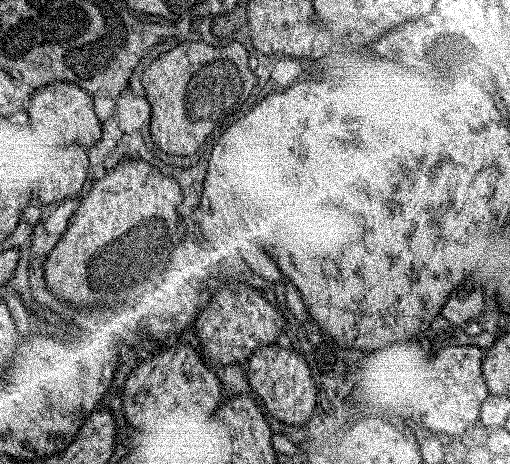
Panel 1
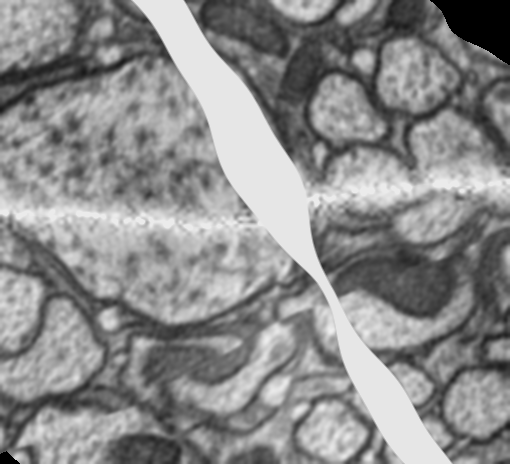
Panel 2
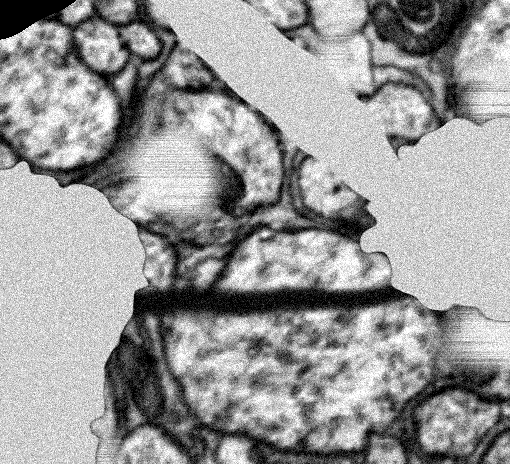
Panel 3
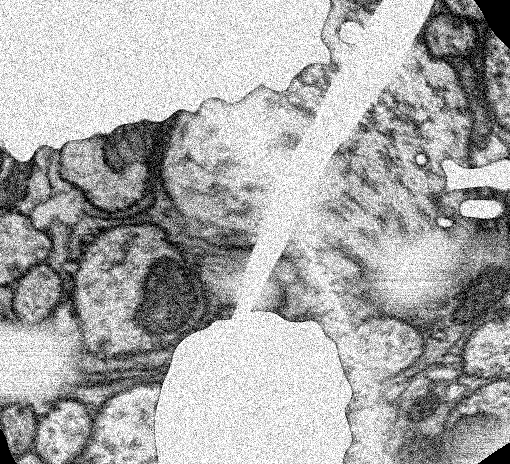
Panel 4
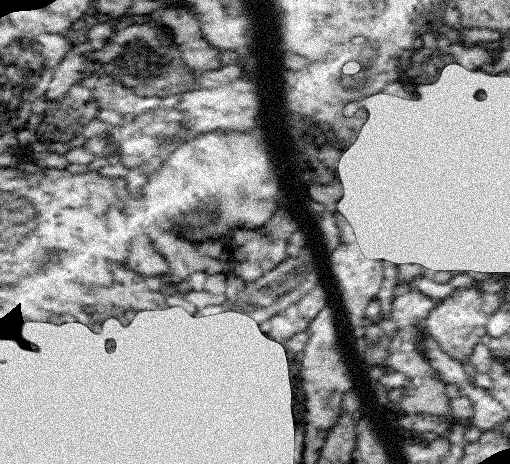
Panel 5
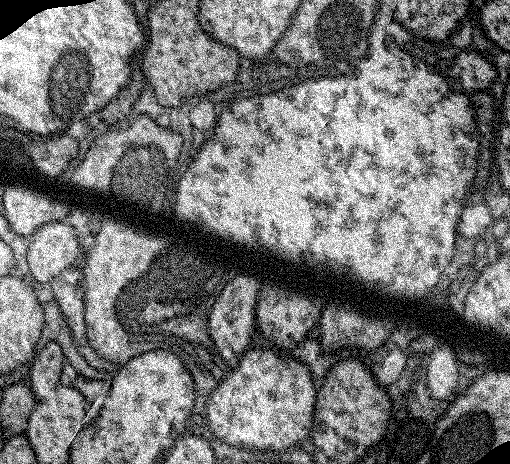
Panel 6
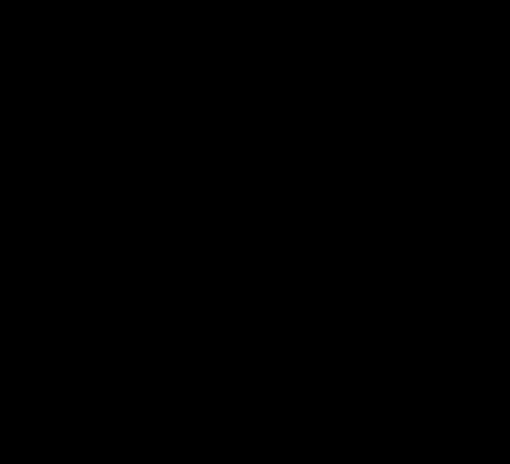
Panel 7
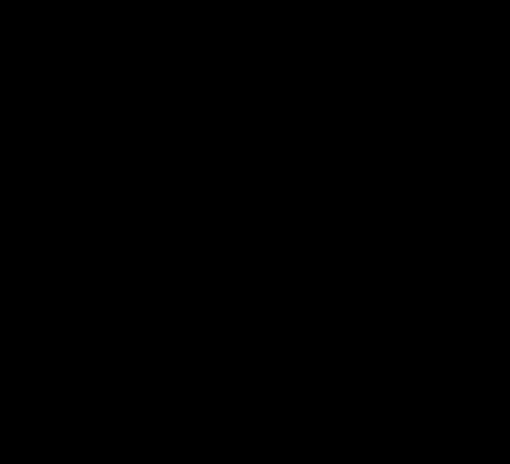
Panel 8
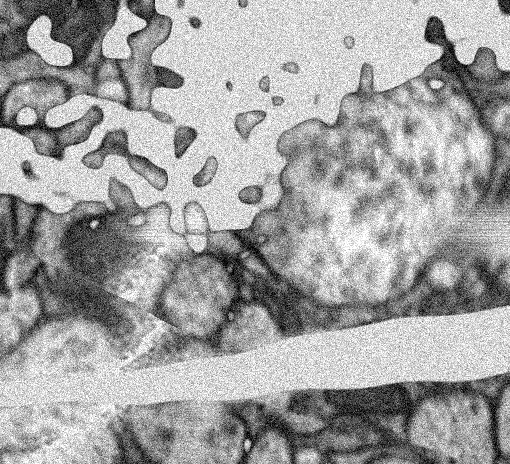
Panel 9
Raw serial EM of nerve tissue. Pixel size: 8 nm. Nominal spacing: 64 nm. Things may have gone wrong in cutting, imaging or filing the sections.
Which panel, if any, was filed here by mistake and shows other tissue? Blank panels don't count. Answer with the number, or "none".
5

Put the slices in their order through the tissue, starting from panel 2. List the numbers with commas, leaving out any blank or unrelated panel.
2, 6, 9, 1, 4, 3

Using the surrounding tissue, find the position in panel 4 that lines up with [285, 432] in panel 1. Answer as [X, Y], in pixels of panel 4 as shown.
[396, 381]

